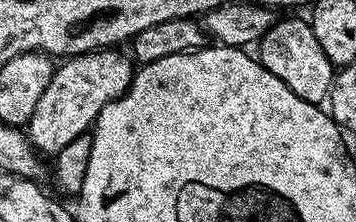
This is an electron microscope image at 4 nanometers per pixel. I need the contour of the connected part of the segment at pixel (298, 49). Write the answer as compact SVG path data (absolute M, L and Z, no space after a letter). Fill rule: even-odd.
M279 18L264 33L261 43L256 47L257 58L266 66L268 73L280 77L296 97L304 97L304 101L319 105L327 102L330 86L334 83L336 68L324 57L324 49L320 49L320 41L316 41L316 33L312 33L309 22L302 19Z

